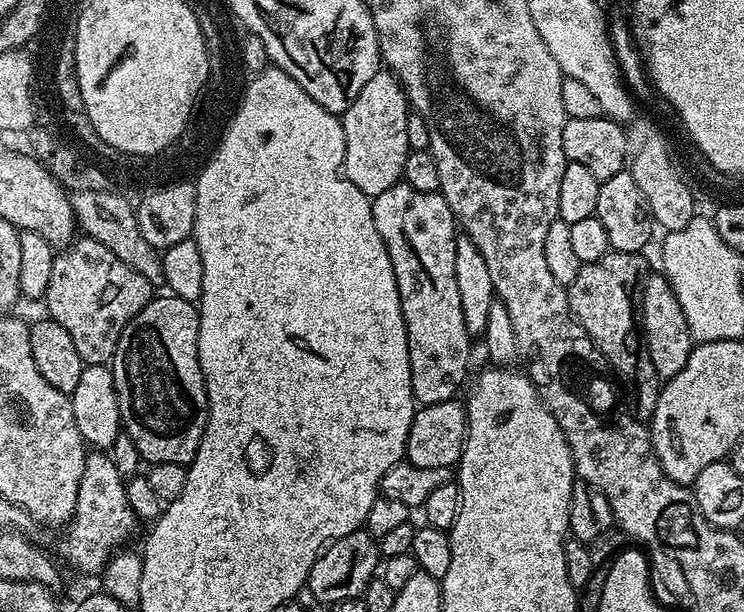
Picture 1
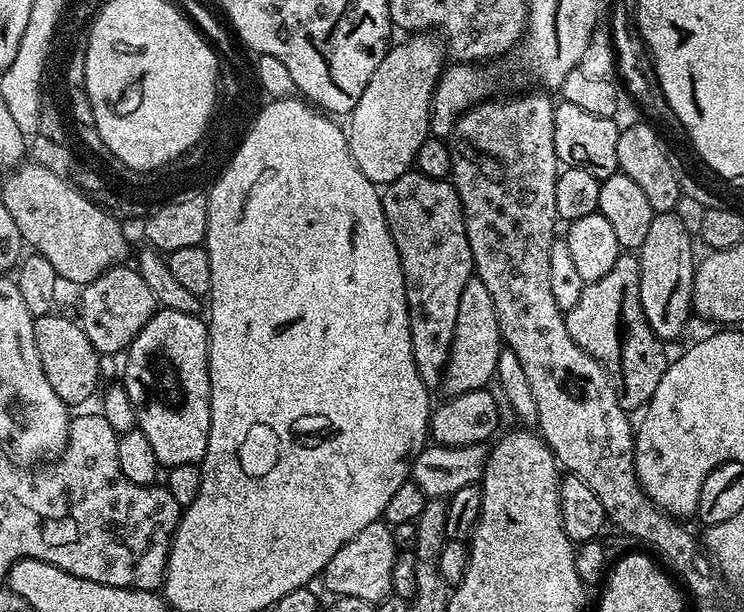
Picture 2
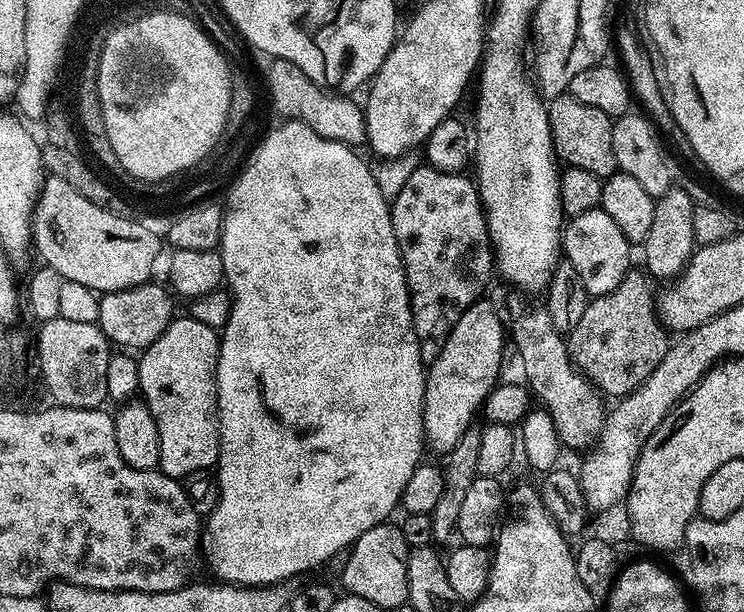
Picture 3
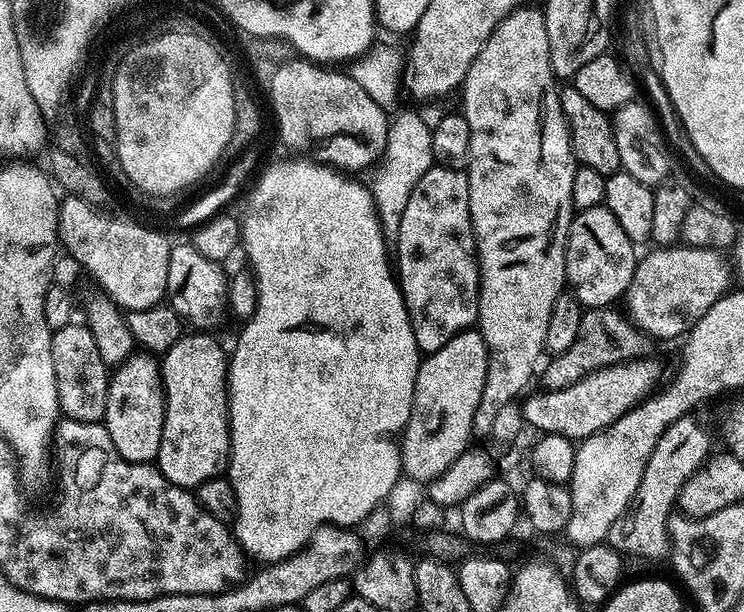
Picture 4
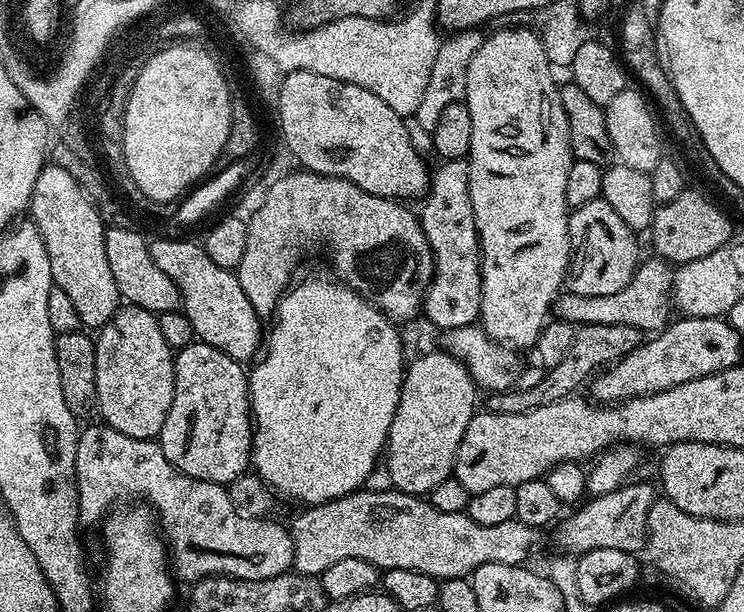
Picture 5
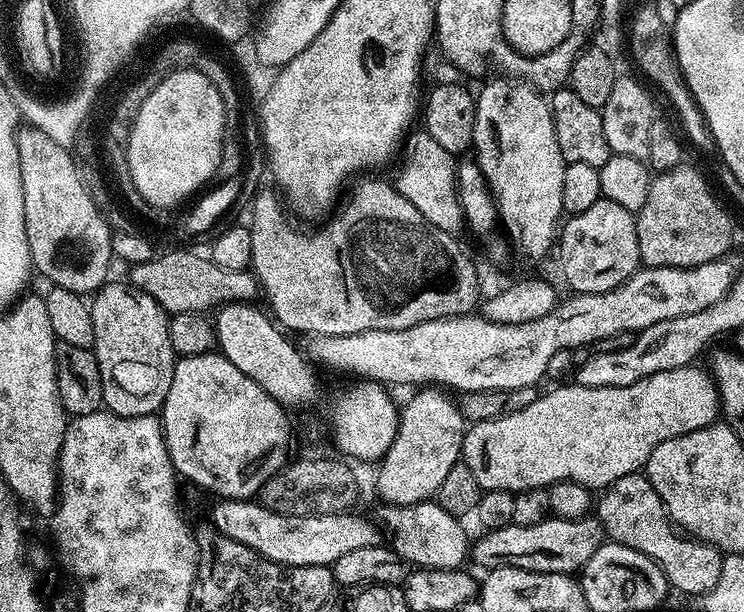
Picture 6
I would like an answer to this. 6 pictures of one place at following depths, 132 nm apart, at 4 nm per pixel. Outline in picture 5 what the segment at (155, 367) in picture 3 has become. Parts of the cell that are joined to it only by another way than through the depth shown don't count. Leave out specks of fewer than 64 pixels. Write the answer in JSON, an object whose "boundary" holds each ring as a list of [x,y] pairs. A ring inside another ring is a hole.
{"boundary":[[[203,342],[187,344],[175,353],[176,385],[166,422],[158,443],[166,458],[179,472],[196,480],[209,480],[229,485],[249,471],[254,443],[254,417],[250,411],[250,380],[243,372],[241,361],[232,360],[225,352]]]}

